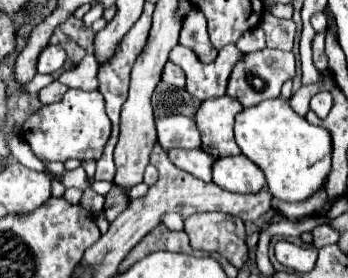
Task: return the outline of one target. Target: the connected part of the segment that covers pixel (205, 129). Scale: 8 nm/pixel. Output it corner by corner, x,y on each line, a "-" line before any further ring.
228,94
224,98
208,98
196,110
196,126
202,136
202,150
220,156
240,154
238,144
234,142
234,116
242,110
242,104

